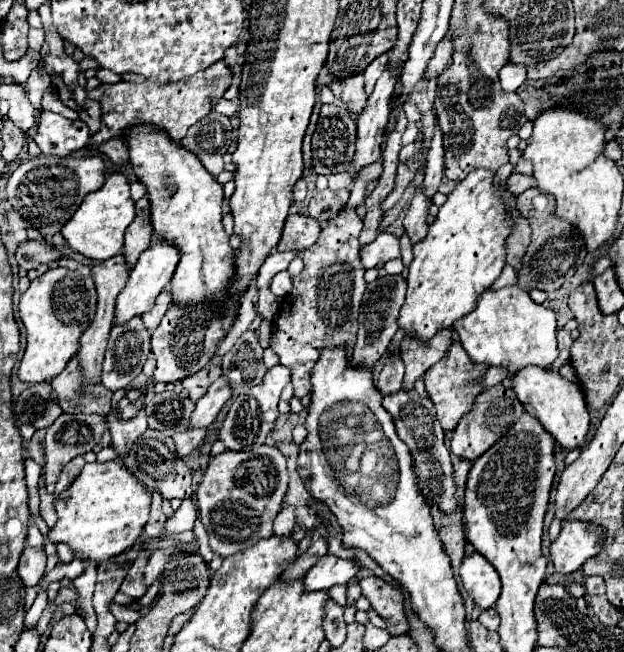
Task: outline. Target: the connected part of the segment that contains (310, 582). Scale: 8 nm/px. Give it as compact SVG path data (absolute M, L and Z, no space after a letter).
M322 556L304 576L306 590L328 590L334 584L346 584L358 574L360 566L354 560L342 560L338 556Z

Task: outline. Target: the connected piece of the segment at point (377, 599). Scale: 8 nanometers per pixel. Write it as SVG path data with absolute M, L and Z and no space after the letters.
M370 576L360 580L362 594L370 600L372 608L388 622L386 630L390 636L402 636L410 632L408 618L404 614L404 594L398 588L392 588L384 580Z

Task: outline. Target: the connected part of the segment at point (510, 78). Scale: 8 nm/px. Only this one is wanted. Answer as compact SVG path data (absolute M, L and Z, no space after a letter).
M506 64L500 72L500 82L506 92L514 92L526 80L526 66L524 64Z

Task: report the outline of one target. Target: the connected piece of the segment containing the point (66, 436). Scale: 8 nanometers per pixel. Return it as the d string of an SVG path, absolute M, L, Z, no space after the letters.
M62 414L50 428L46 434L46 442L44 442L44 452L46 452L46 468L44 468L44 478L46 478L46 490L54 493L56 486L56 478L60 476L60 470L76 456L82 456L86 452L90 452L104 436L104 432L108 430L106 424L106 416L102 414Z

